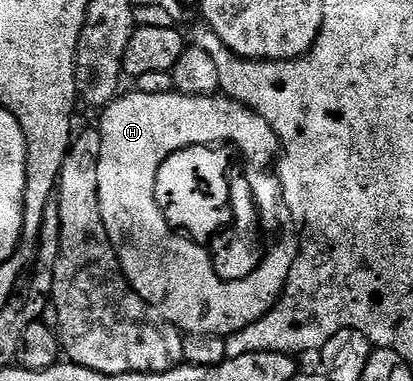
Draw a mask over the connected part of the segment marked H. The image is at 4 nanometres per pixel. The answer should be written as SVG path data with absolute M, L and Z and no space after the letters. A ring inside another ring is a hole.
M131 90L130 93L125 96L125 94L119 95L117 98L110 101L105 108L101 109L100 116L102 116L102 125L100 125L100 131L102 137L100 138L100 154L98 155L98 165L96 166L96 186L98 187L98 201L100 202L100 218L104 224L104 230L108 236L108 242L114 248L114 256L118 260L118 266L122 269L122 275L125 276L126 281L130 284L136 294L140 294L140 298L149 304L159 316L164 317L164 319L169 322L169 324L174 325L179 332L185 334L191 332L192 334L216 334L217 336L225 336L227 338L233 337L240 330L244 330L249 326L249 324L255 324L257 320L265 316L271 308L274 307L274 299L281 296L283 288L286 286L286 279L290 273L290 267L294 264L294 256L289 251L292 244L285 242L288 232L287 218L289 217L289 211L285 205L284 190L282 189L282 184L278 180L278 174L275 168L276 155L274 156L274 151L277 153L279 151L280 145L278 142L278 135L272 130L272 126L268 126L268 122L264 118L260 118L254 113L251 108L246 108L242 104L237 104L235 100L231 100L229 96L225 94L215 94L212 96L185 96L182 92L168 92L164 94L144 94L137 90ZM233 142L234 144L239 144L246 151L246 161L250 163L250 180L252 181L251 186L251 198L255 202L255 206L258 207L258 217L260 221L260 228L265 235L272 237L274 240L274 249L270 251L270 256L266 259L266 264L262 264L262 272L250 272L244 268L236 266L236 268L229 269L228 276L231 280L250 280L248 284L248 292L250 296L250 302L238 302L238 300L222 300L218 298L218 294L224 294L222 292L212 292L210 288L222 288L220 284L212 284L216 280L204 280L208 278L210 272L219 272L223 269L223 264L225 263L224 256L221 253L223 245L227 243L227 235L224 234L221 238L172 238L172 230L174 230L175 222L170 220L170 216L167 215L166 208L162 207L162 202L158 198L158 183L159 177L162 175L162 169L166 167L166 164L172 160L173 155L181 155L183 153L190 153L192 156L195 153L205 153L206 155L211 155L218 162L222 162L227 158L227 144Z

